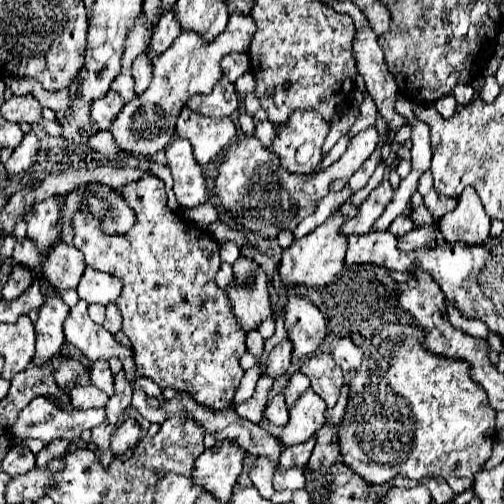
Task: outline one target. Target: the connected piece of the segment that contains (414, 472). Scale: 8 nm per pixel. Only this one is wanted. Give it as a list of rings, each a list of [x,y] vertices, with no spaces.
[[[393,322],[393,324],[387,324],[377,334],[377,338],[373,338],[373,342],[369,344],[369,354],[363,356],[361,368],[355,372],[355,376],[351,378],[349,384],[351,384],[351,396],[349,396],[349,402],[347,402],[345,418],[339,426],[339,444],[341,444],[343,462],[347,466],[351,466],[351,470],[355,470],[355,474],[359,474],[361,478],[367,478],[367,482],[373,482],[373,484],[383,484],[383,482],[391,480],[397,474],[405,474],[411,480],[421,480],[421,478],[427,478],[427,476],[441,476],[441,478],[447,480],[447,484],[453,488],[455,494],[473,486],[475,472],[479,472],[483,468],[485,460],[491,456],[491,446],[493,446],[497,430],[495,430],[495,410],[491,410],[485,390],[477,382],[471,380],[471,364],[469,362],[463,362],[463,360],[457,360],[457,358],[449,360],[449,358],[443,358],[441,354],[431,354],[423,346],[423,330],[419,330],[419,326],[415,326],[415,324],[407,326],[407,324],[401,324],[401,322]]]

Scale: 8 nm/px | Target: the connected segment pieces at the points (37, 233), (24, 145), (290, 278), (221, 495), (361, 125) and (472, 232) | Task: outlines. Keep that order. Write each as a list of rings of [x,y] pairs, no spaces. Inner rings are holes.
[[[47,198],[35,206],[31,206],[25,214],[27,222],[27,238],[33,238],[39,250],[47,250],[51,242],[59,238],[59,208],[63,200]]]
[[[35,132],[25,134],[23,142],[13,150],[11,158],[5,162],[7,174],[17,174],[17,172],[25,172],[33,166],[33,162],[37,160],[39,154],[39,138],[35,136]]]
[[[335,210],[325,224],[321,224],[311,234],[293,242],[287,250],[283,250],[283,258],[279,262],[279,276],[285,290],[291,290],[295,286],[321,288],[321,286],[327,286],[327,282],[333,282],[333,278],[343,268],[343,258],[347,250],[345,236],[339,234],[339,228],[343,222],[345,222],[345,216],[341,216],[339,210]]]
[[[223,442],[223,446],[215,444],[195,460],[193,478],[217,500],[229,500],[243,470],[243,460],[245,456],[239,446],[231,446],[231,442]]]
[[[366,93],[363,103],[359,107],[357,121],[347,133],[348,137],[353,137],[370,126],[374,126],[378,114],[377,106],[369,93]]]
[[[467,186],[457,200],[457,208],[439,220],[439,230],[447,242],[481,244],[489,236],[489,220],[479,196]]]

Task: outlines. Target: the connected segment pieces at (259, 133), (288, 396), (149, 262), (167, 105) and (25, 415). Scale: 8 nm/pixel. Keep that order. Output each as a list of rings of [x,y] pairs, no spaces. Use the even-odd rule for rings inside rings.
[[[265,120],[265,122],[257,122],[255,136],[257,136],[263,144],[267,144],[267,142],[275,142],[275,138],[277,138],[277,130],[275,130],[275,126],[273,126],[269,120]]]
[[[295,372],[295,374],[291,376],[291,380],[289,380],[287,388],[283,390],[287,406],[291,408],[291,406],[293,406],[293,404],[299,400],[299,396],[301,396],[301,394],[303,394],[307,388],[309,388],[309,378],[307,378],[305,374],[301,374],[301,372]]]
[[[145,174],[137,182],[119,188],[129,206],[137,212],[137,221],[131,232],[123,236],[109,236],[99,230],[99,224],[89,214],[75,216],[75,246],[85,254],[85,262],[91,268],[109,272],[123,282],[123,294],[117,298],[117,308],[123,316],[123,332],[131,340],[135,360],[141,376],[149,376],[159,388],[177,388],[187,392],[193,400],[223,410],[231,406],[233,394],[245,374],[239,360],[247,352],[245,330],[239,326],[231,312],[231,300],[227,292],[215,284],[219,270],[219,242],[213,234],[197,224],[187,222],[167,206],[165,184]]]
[[[231,14],[227,30],[223,30],[223,34],[215,38],[215,42],[203,42],[203,38],[199,38],[199,34],[195,34],[193,30],[183,30],[175,38],[171,48],[153,62],[153,82],[145,90],[145,94],[125,104],[117,114],[115,122],[109,128],[115,142],[135,156],[153,156],[157,150],[165,148],[175,134],[175,120],[181,114],[185,102],[193,94],[209,94],[215,82],[219,82],[223,76],[223,56],[229,52],[247,52],[253,34],[255,20],[251,20],[251,14]]]
[[[37,396],[37,398],[33,398],[33,400],[17,414],[17,418],[15,418],[13,426],[9,428],[9,432],[11,432],[11,436],[15,436],[17,440],[41,438],[45,444],[49,444],[49,442],[55,440],[55,438],[65,438],[65,440],[79,438],[83,430],[91,430],[93,426],[101,424],[103,420],[105,420],[105,410],[91,408],[91,410],[81,410],[81,412],[69,414],[69,412],[61,410],[57,404],[53,404],[49,398]]]

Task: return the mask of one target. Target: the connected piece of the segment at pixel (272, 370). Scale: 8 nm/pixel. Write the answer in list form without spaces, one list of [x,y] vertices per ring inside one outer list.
[[[283,340],[283,342],[277,344],[277,346],[273,348],[273,352],[269,354],[265,374],[277,378],[277,376],[281,376],[281,374],[287,372],[289,364],[291,364],[291,340]]]

